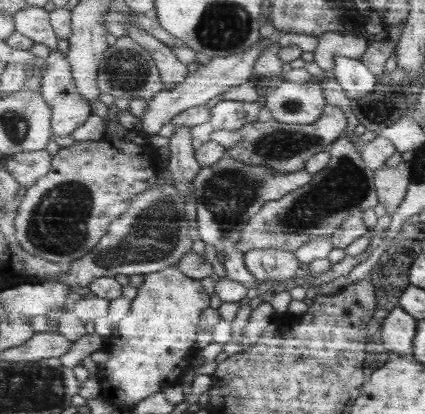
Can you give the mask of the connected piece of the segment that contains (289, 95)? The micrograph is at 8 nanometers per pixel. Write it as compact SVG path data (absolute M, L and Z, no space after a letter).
M284 80L265 99L265 107L281 123L309 125L317 122L327 105L324 89L316 83Z

